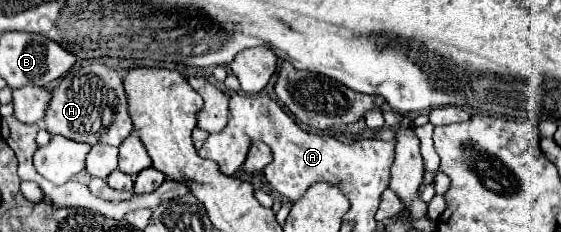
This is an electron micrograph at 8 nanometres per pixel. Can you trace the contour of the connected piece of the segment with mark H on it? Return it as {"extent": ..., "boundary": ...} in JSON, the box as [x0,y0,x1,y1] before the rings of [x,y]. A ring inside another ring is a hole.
{"extent":[45,64,133,146],"boundary":[[[85,64],[69,70],[53,90],[45,114],[45,128],[49,134],[61,134],[77,142],[121,146],[121,142],[131,134],[133,124],[129,120],[127,94],[119,72],[105,64]]]}

